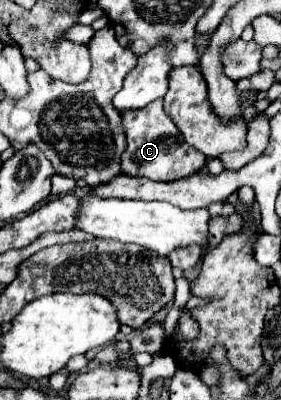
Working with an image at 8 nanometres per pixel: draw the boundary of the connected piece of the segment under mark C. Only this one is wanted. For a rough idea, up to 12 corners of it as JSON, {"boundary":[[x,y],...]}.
{"boundary":[[163,100],[121,116],[123,174],[171,182],[203,168]]}

